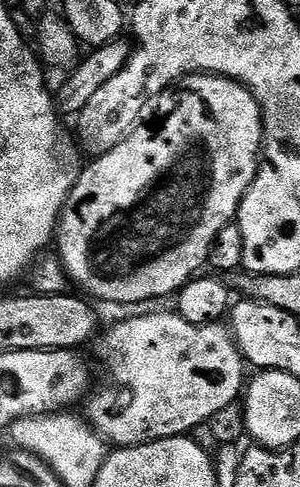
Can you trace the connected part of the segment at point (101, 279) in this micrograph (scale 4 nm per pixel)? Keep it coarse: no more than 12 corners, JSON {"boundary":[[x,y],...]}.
{"boundary":[[182,77],[82,168],[55,252],[90,298],[172,298],[263,157],[252,91]]}

